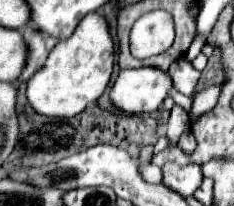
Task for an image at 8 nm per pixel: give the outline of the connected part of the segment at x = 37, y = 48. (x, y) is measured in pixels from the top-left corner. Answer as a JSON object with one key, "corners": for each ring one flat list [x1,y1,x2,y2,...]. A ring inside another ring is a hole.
{"corners":[[22,27,20,29,20,35,24,37,24,43,28,47,28,59,26,59,26,65,24,65,24,71,18,79,18,83,24,83,28,81,36,69,40,69,44,65,44,59,48,57,50,49,58,43,58,39,52,39,52,37,42,37,38,31,34,31,32,27]]}

